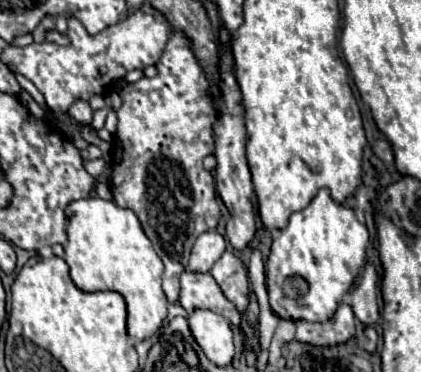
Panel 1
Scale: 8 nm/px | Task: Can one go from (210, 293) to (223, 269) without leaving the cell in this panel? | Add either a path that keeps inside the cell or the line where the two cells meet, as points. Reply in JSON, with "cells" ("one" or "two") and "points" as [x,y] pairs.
{"cells":"two","points":[[211,272],[215,281],[223,290],[224,296],[236,305],[240,314],[244,315]]}

